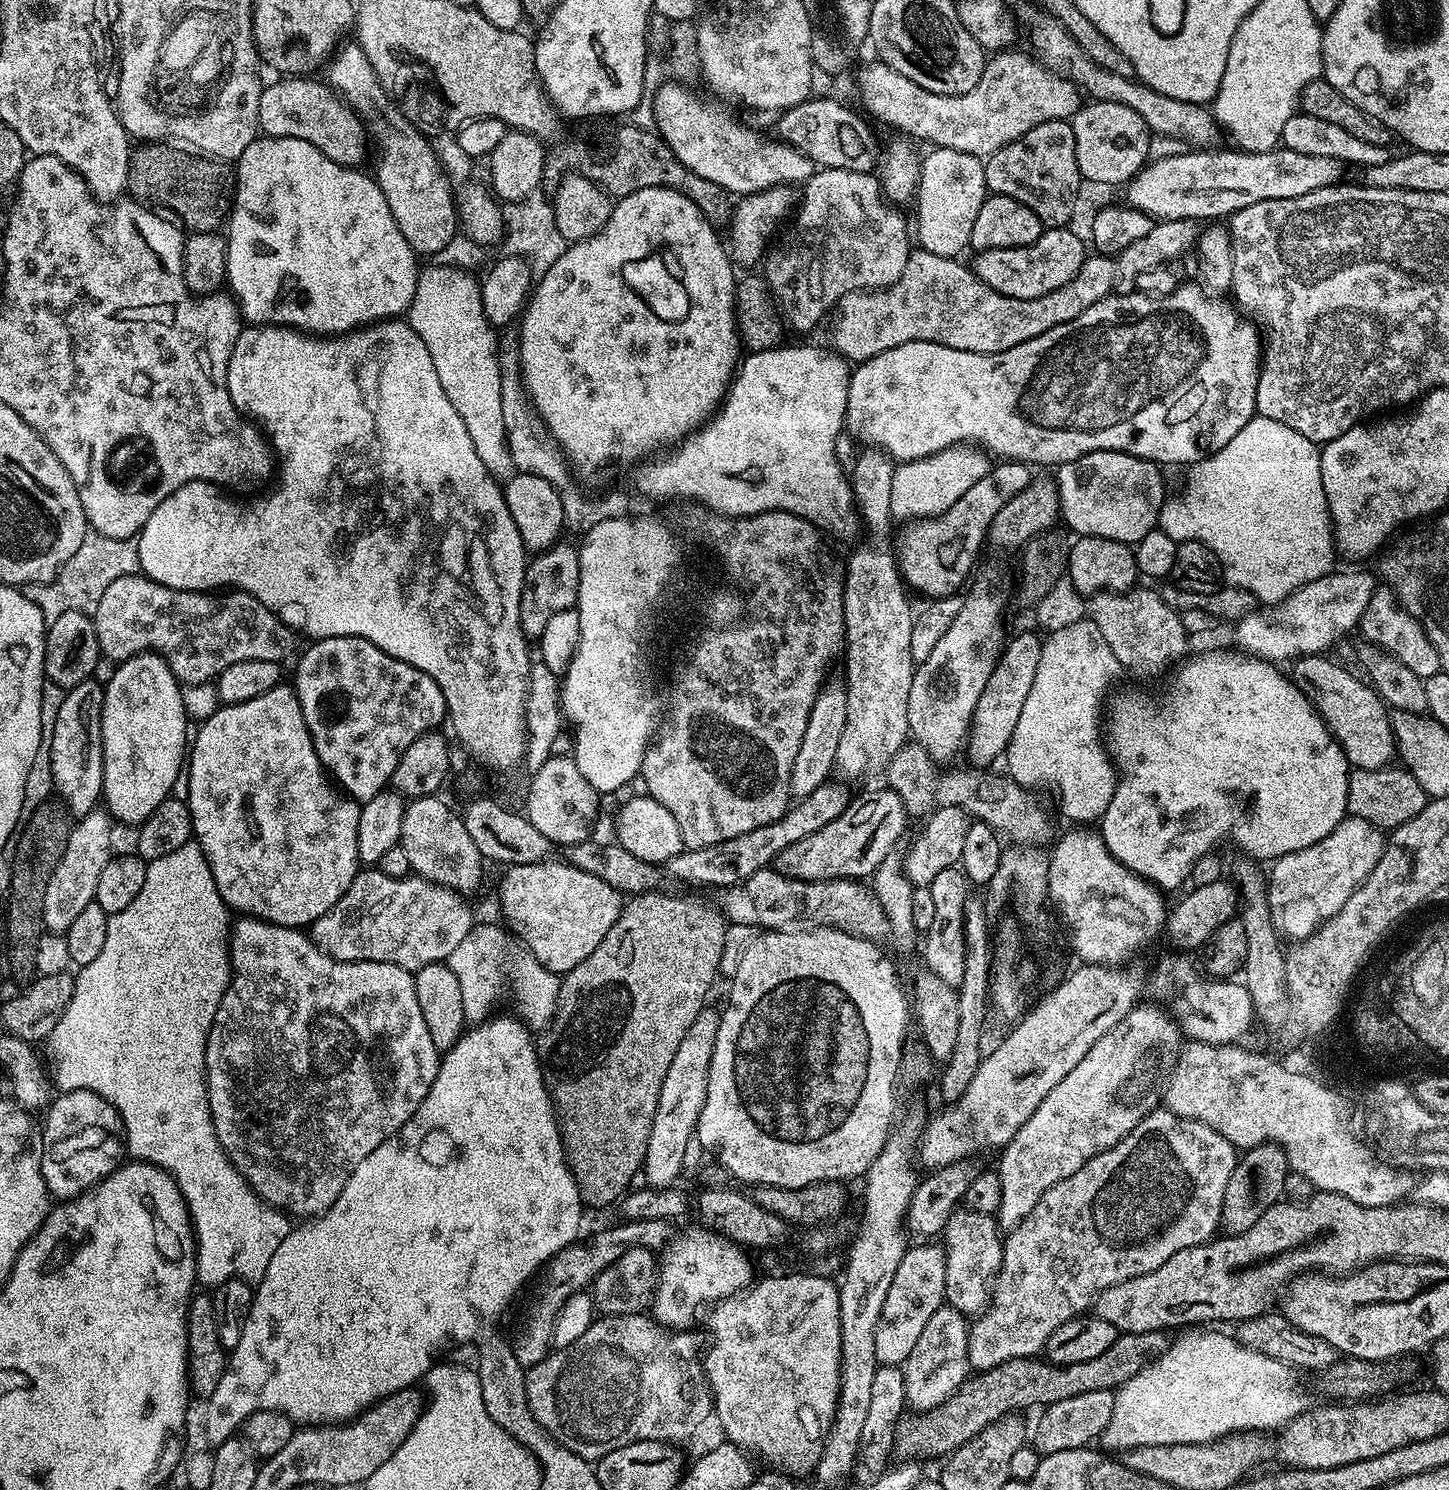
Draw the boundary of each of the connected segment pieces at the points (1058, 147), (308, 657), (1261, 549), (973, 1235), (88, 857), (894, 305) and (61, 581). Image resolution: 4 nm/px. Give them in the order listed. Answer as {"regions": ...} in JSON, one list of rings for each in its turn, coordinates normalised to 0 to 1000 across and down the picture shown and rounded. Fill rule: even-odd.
{"regions":[[[[725,81],[714,85],[707,91],[681,105],[679,113],[683,130],[696,132],[711,138],[723,152],[733,153],[741,150],[747,119],[743,108],[741,87],[737,81]]],[[[224,427],[213,432],[215,433],[208,439],[207,444],[204,446],[203,461],[206,471],[208,474],[208,482],[211,482],[211,487],[215,493],[217,503],[219,506],[222,513],[228,519],[228,523],[244,537],[251,538],[258,536],[268,528],[272,517],[276,511],[276,507],[282,503],[283,498],[286,498],[289,494],[292,494],[296,490],[303,489],[304,488],[304,485],[307,485],[308,476],[305,463],[302,458],[300,458],[300,455],[297,455],[297,452],[294,452],[291,450],[288,450],[286,447],[283,447],[280,444],[266,439],[263,435],[258,434],[258,431],[255,431],[249,427]]],[[[869,278],[865,279],[864,281],[860,283],[860,286],[857,286],[857,289],[854,289],[854,291],[852,291],[845,299],[839,301],[838,305],[827,309],[828,320],[821,323],[817,333],[807,332],[804,335],[803,338],[801,340],[799,353],[803,357],[807,358],[807,361],[810,361],[813,364],[826,362],[832,366],[835,366],[835,369],[838,369],[838,372],[841,372],[841,374],[845,381],[845,389],[850,394],[865,398],[867,403],[872,404],[873,406],[883,405],[883,403],[890,399],[893,399],[899,393],[901,393],[904,391],[912,388],[916,384],[920,383],[921,379],[919,378],[921,377],[922,373],[923,374],[923,368],[921,364],[919,345],[916,342],[916,334],[912,323],[911,304],[912,301],[908,297],[905,297],[904,294],[901,294],[899,291],[896,291],[896,289],[891,288],[890,286],[880,283],[879,281]]],[[[663,811],[655,817],[650,828],[654,844],[652,873],[668,885],[678,883],[686,871],[687,858],[689,856],[693,835],[687,817]]],[[[67,541],[59,548],[55,548],[48,555],[47,564],[43,576],[36,582],[33,594],[30,598],[30,621],[34,626],[46,626],[48,619],[66,603],[68,587],[74,581],[77,570],[79,551],[71,542]]],[[[637,168],[627,168],[627,175],[625,176],[625,181],[622,185],[618,187],[616,191],[604,195],[597,195],[596,196],[587,196],[580,200],[580,203],[577,205],[576,207],[576,211],[577,211],[577,215],[574,217],[574,231],[573,233],[576,236],[579,236],[583,242],[586,243],[593,243],[595,242],[600,242],[601,239],[605,239],[606,238],[614,235],[617,232],[622,232],[625,230],[629,228],[641,228],[645,231],[652,231],[656,234],[660,234],[661,235],[669,235],[670,236],[694,236],[697,235],[700,232],[703,232],[705,230],[708,230],[711,227],[714,227],[716,224],[719,224],[722,221],[725,221],[727,219],[731,217],[735,217],[738,216],[741,213],[744,213],[744,211],[747,211],[747,208],[749,208],[752,205],[755,205],[755,203],[758,203],[761,200],[763,200],[769,193],[769,191],[772,191],[772,177],[767,171],[765,170],[754,170],[749,174],[747,179],[745,180],[745,183],[743,185],[738,190],[736,192],[733,192],[730,195],[727,195],[725,197],[718,199],[716,201],[703,201],[703,200],[697,200],[694,197],[692,197],[689,195],[686,195],[680,189],[676,187],[674,183],[671,182],[670,179],[667,177],[662,177],[663,174],[658,172],[649,172],[647,170],[643,170]]],[[[61,356],[55,366],[55,370],[52,370],[46,376],[47,378],[50,379],[50,381],[47,381],[44,378],[35,391],[19,392],[15,397],[28,409],[30,407],[30,405],[36,405],[36,400],[41,400],[41,403],[44,403],[44,405],[47,405],[48,409],[57,410],[63,405],[68,403],[70,399],[72,397],[71,395],[66,395],[66,389],[72,389],[72,392],[75,393],[79,388],[84,387],[93,383],[93,379],[96,378],[94,370],[95,366],[91,362],[76,362],[72,359]],[[47,384],[50,384],[50,387],[47,387]],[[69,384],[72,384],[72,387],[69,387]],[[50,403],[55,403],[55,405],[50,405]]]]}

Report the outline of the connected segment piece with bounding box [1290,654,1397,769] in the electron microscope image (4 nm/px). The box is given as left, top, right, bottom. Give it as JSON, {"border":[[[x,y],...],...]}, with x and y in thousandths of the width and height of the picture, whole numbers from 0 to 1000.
{"border":[[[914,439],[896,441],[891,446],[892,458],[900,464],[908,474],[934,516],[956,515],[964,504],[959,476],[948,461],[916,442]]]}

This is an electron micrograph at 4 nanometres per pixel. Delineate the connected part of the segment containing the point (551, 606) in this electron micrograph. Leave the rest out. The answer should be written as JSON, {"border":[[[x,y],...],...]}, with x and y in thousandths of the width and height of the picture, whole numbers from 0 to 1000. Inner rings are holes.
{"border":[[[388,364],[381,365],[364,377],[362,382],[362,395],[359,402],[359,421],[362,428],[372,428],[378,419],[382,418],[382,415],[391,411],[397,406],[400,395],[400,372],[397,364]]]}

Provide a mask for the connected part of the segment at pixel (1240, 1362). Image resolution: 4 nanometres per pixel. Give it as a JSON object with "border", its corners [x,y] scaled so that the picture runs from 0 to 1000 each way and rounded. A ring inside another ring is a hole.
{"border":[[[825,893],[823,897],[817,897],[814,900],[812,900],[808,901],[805,905],[805,907],[803,907],[796,915],[793,915],[792,918],[788,919],[785,922],[783,922],[783,925],[780,925],[776,929],[772,932],[772,933],[769,935],[770,938],[770,944],[769,946],[767,948],[767,951],[766,952],[766,954],[765,955],[765,958],[763,959],[763,964],[765,964],[766,966],[768,966],[769,968],[773,971],[773,973],[778,973],[779,972],[787,972],[788,970],[805,970],[805,969],[836,969],[837,967],[850,964],[851,962],[875,962],[875,960],[877,958],[881,958],[880,960],[885,959],[887,957],[892,955],[892,953],[895,953],[896,950],[899,950],[901,948],[903,947],[904,942],[903,942],[903,937],[900,935],[900,932],[899,930],[894,927],[895,921],[892,920],[891,917],[888,915],[885,915],[885,914],[882,914],[879,911],[876,911],[874,909],[871,909],[868,906],[863,906],[862,905],[859,905],[856,903],[855,899],[851,898],[850,899],[847,897],[844,897],[842,894],[828,894],[831,893]]]}

